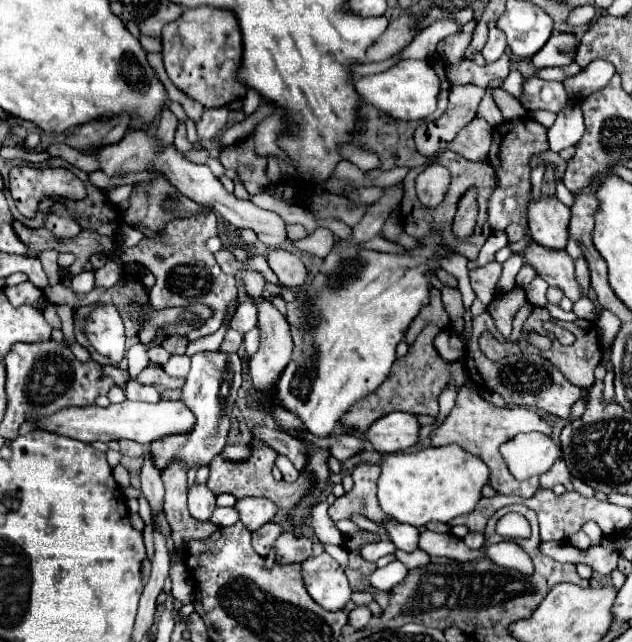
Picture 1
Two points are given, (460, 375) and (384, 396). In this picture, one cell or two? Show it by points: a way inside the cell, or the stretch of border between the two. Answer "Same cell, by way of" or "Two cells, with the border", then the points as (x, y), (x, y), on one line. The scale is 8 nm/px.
Same cell, by way of (435, 372)

